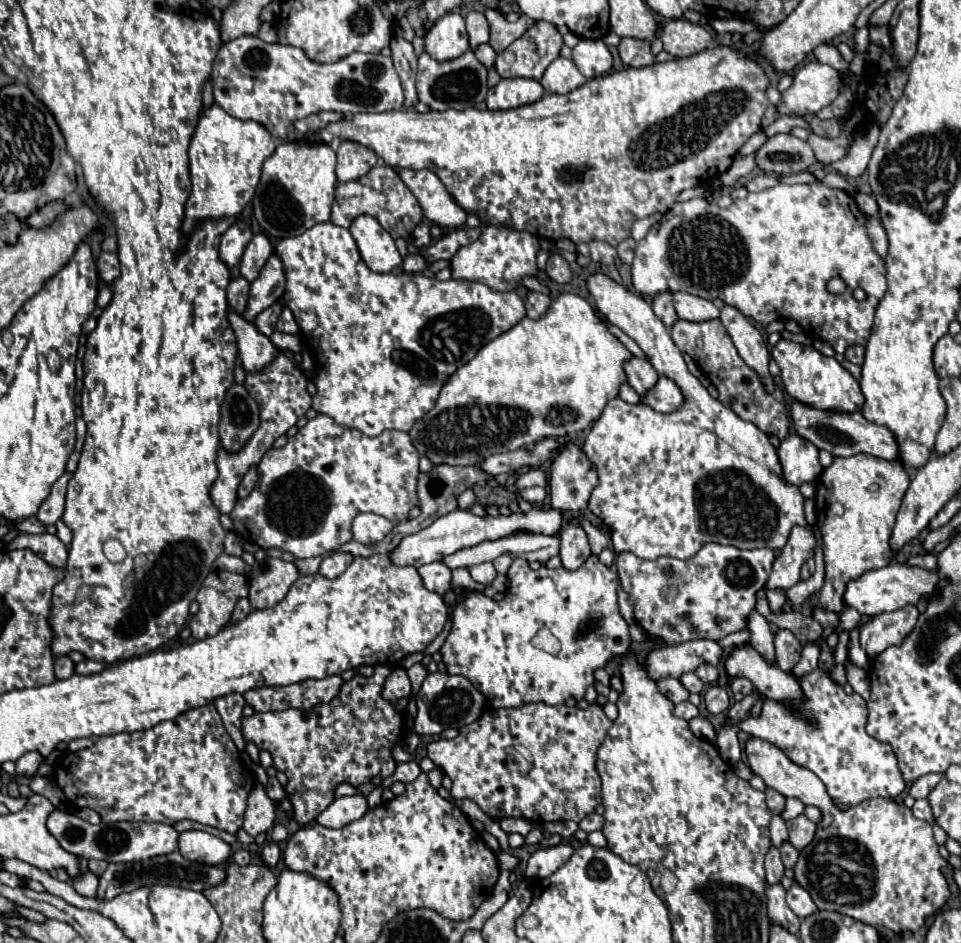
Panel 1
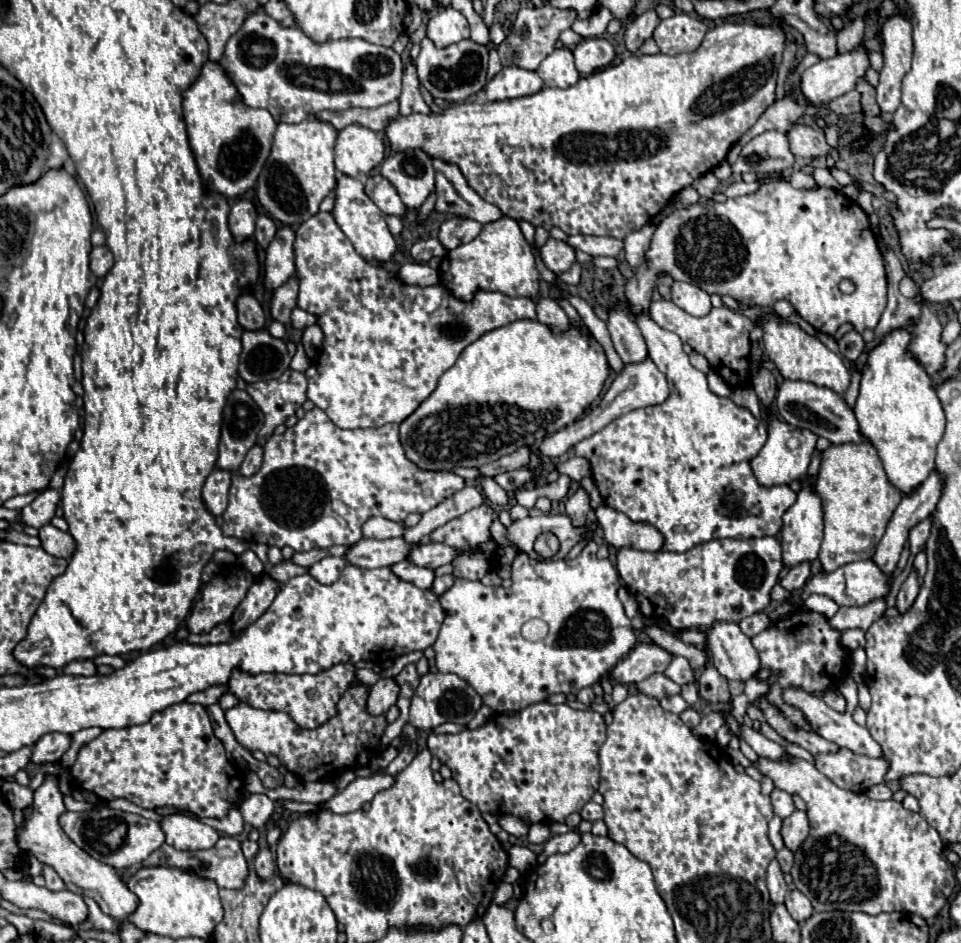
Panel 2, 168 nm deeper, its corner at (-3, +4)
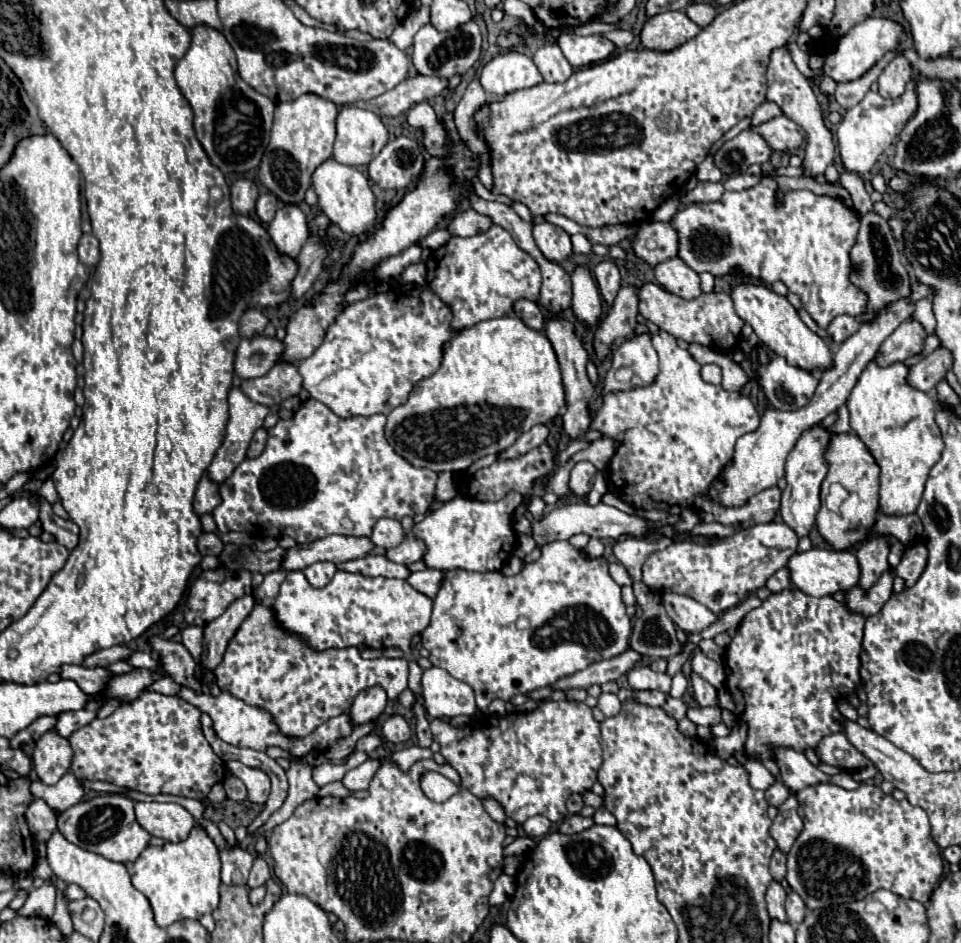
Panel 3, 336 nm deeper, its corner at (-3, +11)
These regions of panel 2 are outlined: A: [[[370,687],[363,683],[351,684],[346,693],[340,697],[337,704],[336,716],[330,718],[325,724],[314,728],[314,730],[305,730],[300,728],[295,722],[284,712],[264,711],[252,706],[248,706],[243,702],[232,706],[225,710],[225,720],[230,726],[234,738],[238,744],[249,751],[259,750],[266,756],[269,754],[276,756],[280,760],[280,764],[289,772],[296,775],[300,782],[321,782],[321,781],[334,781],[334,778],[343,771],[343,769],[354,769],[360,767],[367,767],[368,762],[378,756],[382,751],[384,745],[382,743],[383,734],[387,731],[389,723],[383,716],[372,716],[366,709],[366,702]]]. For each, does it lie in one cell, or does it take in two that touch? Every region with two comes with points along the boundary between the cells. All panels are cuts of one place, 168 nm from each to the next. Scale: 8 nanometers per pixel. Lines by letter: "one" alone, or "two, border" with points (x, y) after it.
A: one

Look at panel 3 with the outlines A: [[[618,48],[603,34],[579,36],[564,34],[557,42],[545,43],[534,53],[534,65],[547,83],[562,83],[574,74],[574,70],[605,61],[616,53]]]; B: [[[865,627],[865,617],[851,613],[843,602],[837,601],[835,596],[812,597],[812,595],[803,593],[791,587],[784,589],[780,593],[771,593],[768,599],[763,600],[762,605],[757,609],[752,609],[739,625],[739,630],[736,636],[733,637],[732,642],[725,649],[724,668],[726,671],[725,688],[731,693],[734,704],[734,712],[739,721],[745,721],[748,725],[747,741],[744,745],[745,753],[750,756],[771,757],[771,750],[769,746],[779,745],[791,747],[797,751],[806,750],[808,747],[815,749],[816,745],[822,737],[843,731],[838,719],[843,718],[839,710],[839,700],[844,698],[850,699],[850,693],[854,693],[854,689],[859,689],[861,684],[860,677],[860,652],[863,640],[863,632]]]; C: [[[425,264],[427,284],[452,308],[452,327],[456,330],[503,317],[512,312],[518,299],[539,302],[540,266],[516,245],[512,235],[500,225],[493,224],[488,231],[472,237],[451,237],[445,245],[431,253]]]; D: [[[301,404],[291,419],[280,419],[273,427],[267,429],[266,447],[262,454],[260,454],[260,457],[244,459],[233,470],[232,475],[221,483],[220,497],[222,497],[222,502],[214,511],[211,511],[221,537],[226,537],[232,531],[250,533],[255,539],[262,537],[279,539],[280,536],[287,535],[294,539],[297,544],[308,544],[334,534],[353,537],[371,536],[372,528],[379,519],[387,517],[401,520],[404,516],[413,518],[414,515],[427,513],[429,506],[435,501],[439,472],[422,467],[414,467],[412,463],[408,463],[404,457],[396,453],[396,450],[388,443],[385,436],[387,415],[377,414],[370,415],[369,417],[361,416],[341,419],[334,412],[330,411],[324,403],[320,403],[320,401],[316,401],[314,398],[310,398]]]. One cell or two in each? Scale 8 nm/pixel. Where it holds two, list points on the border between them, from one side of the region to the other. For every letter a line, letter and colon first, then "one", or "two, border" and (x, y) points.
A: two, border (557, 42), (563, 56), (575, 69)
B: one
C: one
D: one

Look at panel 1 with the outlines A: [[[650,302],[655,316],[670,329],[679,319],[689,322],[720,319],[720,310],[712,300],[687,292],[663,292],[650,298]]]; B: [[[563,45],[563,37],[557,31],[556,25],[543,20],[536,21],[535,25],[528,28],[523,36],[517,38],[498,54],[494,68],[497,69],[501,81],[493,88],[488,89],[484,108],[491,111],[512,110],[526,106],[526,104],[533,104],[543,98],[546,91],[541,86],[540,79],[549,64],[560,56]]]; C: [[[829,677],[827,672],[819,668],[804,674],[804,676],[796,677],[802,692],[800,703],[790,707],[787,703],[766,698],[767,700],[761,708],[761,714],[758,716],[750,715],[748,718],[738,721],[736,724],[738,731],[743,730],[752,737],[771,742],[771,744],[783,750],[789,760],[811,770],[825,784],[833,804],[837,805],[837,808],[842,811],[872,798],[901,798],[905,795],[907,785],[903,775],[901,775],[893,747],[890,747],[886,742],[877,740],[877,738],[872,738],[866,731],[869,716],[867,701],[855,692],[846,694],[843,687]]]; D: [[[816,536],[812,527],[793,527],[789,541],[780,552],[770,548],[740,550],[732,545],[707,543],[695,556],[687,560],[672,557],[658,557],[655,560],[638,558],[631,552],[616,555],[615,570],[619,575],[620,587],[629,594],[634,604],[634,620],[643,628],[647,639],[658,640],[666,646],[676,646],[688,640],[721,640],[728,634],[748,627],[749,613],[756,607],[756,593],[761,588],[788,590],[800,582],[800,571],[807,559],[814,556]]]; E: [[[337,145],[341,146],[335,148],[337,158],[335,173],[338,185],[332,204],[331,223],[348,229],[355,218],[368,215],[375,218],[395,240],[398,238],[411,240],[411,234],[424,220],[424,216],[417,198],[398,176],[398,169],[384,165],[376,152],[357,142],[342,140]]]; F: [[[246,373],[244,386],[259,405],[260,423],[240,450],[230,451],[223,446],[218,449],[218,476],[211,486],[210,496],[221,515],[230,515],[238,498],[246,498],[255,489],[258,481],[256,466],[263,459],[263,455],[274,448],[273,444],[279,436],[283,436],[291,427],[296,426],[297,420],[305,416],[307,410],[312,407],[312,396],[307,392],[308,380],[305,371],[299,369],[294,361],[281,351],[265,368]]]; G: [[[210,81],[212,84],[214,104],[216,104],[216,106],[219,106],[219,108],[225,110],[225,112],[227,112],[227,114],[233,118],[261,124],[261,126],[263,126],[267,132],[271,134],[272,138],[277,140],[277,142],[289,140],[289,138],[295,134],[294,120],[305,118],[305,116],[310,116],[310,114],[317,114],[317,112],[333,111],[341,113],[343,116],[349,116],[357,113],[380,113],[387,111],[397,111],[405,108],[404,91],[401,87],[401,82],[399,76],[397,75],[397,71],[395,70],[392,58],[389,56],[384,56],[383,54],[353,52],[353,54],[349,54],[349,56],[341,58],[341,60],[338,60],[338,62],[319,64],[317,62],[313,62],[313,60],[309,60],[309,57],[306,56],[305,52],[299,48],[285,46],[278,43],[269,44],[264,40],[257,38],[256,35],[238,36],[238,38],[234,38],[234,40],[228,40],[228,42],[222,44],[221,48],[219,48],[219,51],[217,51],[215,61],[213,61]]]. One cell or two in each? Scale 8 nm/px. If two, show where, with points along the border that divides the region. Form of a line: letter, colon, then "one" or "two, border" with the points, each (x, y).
A: two, border (672, 292), (671, 301), (676, 314), (680, 318)
B: two, border (501, 79), (529, 77), (539, 81)
C: one
D: two, border (777, 552), (765, 582), (766, 586)
E: two, border (379, 161), (360, 177), (338, 183)
F: two, border (255, 467), (253, 466), (238, 484), (236, 493), (238, 497)
G: one

